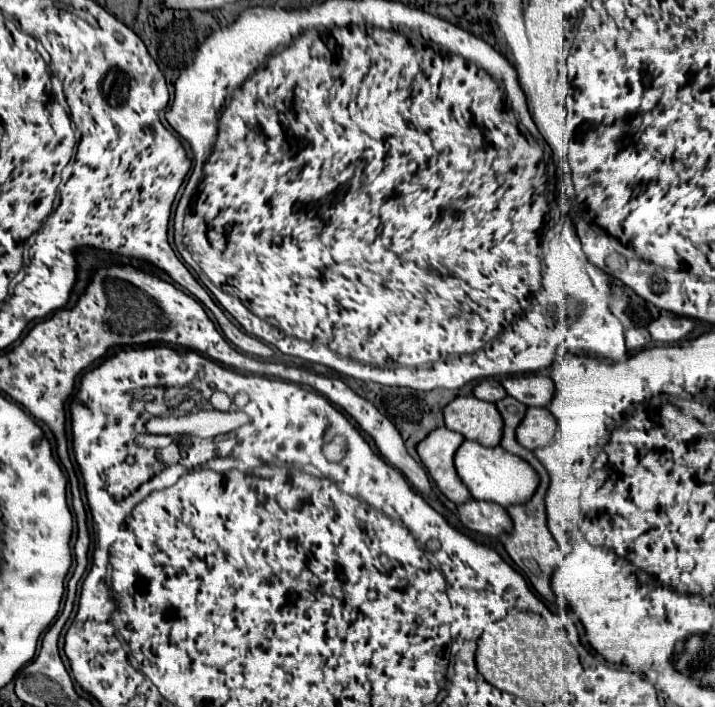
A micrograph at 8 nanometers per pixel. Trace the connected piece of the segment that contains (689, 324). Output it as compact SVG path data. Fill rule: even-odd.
M662 315L648 325L648 331L658 343L676 343L694 329L694 321L678 315Z

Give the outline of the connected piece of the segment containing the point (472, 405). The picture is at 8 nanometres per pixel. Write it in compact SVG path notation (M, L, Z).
M474 395L450 401L444 407L444 423L450 431L484 447L496 447L502 439L502 417L496 405Z

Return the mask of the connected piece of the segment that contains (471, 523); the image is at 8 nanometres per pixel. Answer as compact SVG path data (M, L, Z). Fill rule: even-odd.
M468 501L464 505L458 505L458 515L466 529L488 537L500 537L512 531L510 515L496 503Z

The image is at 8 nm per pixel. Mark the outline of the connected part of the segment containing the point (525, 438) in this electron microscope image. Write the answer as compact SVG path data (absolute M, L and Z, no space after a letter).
M528 407L526 417L520 421L516 429L516 439L522 447L534 451L538 447L550 445L550 441L554 439L554 433L556 433L556 421L548 409Z

